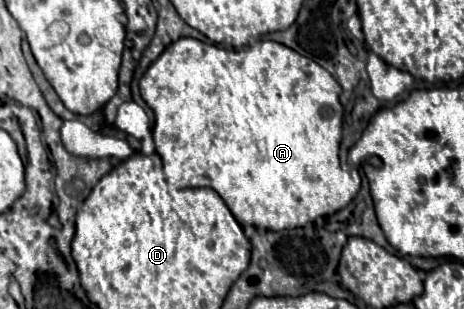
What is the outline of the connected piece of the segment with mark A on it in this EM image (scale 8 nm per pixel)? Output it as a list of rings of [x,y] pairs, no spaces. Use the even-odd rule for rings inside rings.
[[[182,37],[182,39],[174,41],[170,47],[166,47],[166,51],[148,67],[148,71],[140,79],[140,93],[142,93],[142,99],[146,101],[146,105],[154,111],[152,135],[154,135],[156,153],[160,155],[162,163],[164,163],[164,177],[166,177],[168,185],[178,187],[178,189],[188,189],[188,187],[214,189],[224,199],[224,203],[228,205],[228,209],[232,211],[232,215],[236,217],[236,221],[240,225],[252,225],[252,227],[270,229],[270,231],[304,227],[306,223],[312,223],[318,217],[332,215],[332,213],[344,209],[360,189],[360,176],[358,179],[358,174],[355,173],[357,177],[353,179],[350,173],[344,173],[340,167],[339,148],[340,139],[342,139],[342,113],[344,113],[342,105],[340,105],[342,87],[324,67],[320,67],[312,59],[292,51],[290,47],[286,47],[282,43],[256,41],[252,47],[246,47],[242,51],[226,51],[226,49],[212,45],[212,43],[202,43],[192,37]]]

